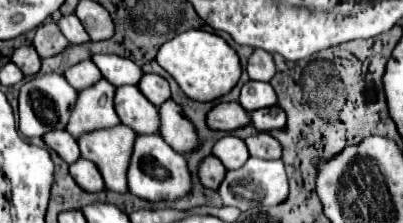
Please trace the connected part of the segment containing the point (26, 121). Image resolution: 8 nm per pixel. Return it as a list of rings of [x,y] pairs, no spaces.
[[[59,74],[33,76],[21,86],[21,92],[19,92],[19,130],[21,134],[25,130],[27,138],[35,138],[35,136],[41,138],[49,130],[65,130],[75,100],[77,100],[77,90],[69,86],[65,76],[59,76]]]

